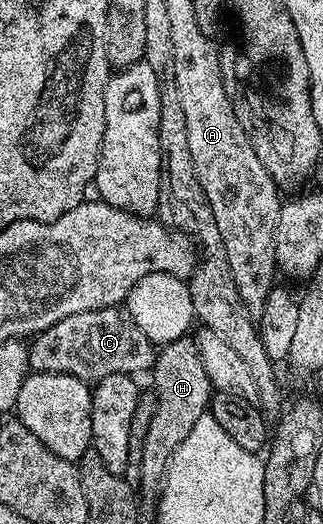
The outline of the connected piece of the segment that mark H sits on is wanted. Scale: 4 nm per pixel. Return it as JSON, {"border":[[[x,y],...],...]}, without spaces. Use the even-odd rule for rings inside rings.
{"border":[[[188,336],[163,343],[159,347],[156,361],[152,363],[150,377],[155,410],[143,444],[142,476],[138,492],[143,503],[145,501],[153,505],[159,497],[173,453],[190,434],[194,424],[207,413],[214,391],[210,384],[210,376],[206,376],[206,368],[202,368],[202,356],[198,356],[195,341]]]}

